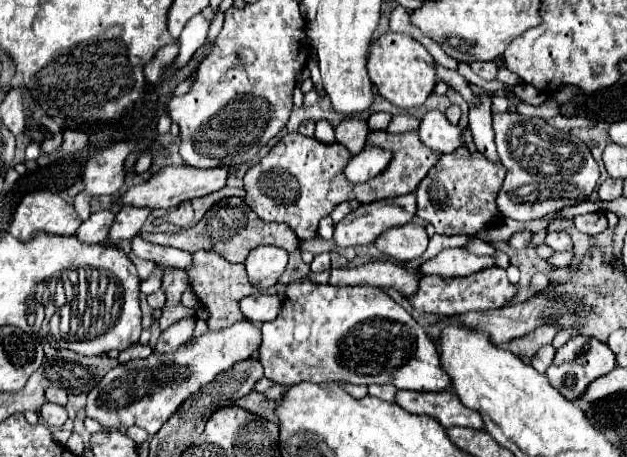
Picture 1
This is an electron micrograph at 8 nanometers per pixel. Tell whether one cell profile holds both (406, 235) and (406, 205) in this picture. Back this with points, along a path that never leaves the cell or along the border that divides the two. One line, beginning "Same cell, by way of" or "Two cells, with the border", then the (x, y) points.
Two cells, with the border (373, 246), (376, 242), (376, 239), (380, 237), (382, 233), (388, 232), (388, 229), (401, 227), (402, 225), (407, 225), (408, 223), (414, 221)

